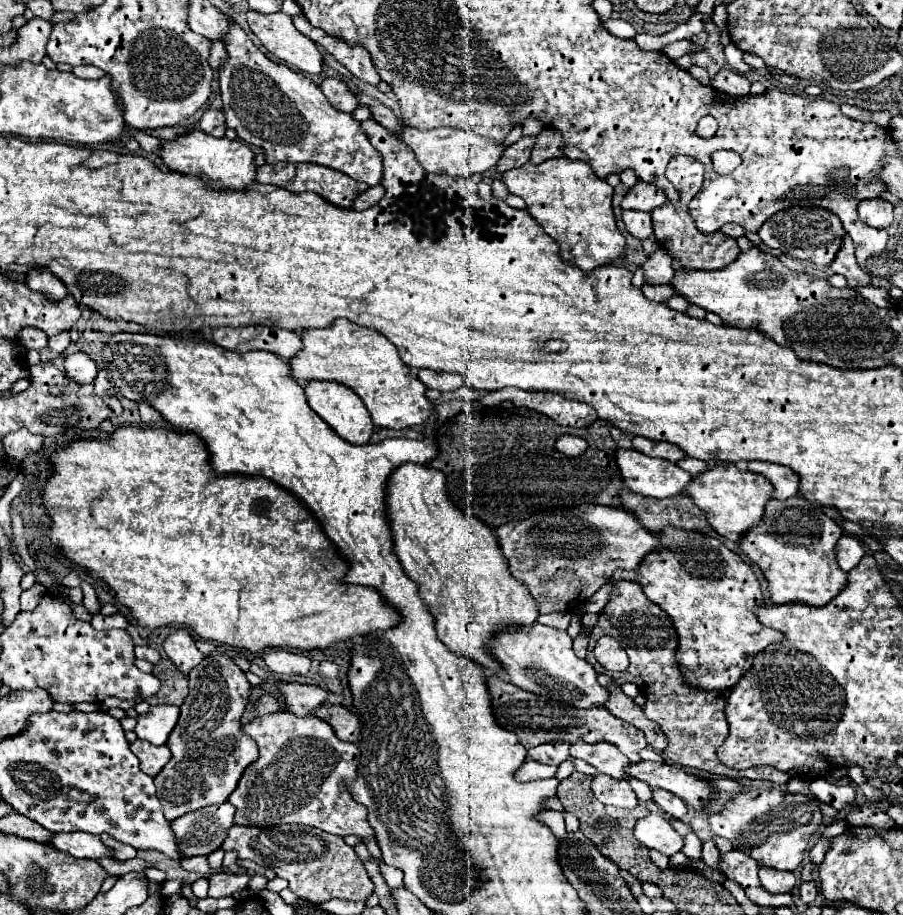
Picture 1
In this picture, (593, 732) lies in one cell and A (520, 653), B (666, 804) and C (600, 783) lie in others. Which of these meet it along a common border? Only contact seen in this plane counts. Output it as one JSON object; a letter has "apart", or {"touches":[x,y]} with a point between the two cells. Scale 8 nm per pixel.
{"A":{"touches":[551,699]},"B":"apart","C":"apart"}

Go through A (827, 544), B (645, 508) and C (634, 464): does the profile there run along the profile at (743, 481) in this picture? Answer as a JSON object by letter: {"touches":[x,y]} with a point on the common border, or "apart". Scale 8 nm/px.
{"A":{"touches":[759,522]},"B":{"touches":[699,508]},"C":{"touches":[689,485]}}

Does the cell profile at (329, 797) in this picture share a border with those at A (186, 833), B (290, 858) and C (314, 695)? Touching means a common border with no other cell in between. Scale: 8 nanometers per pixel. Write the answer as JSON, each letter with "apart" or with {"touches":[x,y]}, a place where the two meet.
{"A":{"touches":[234,810]},"B":{"touches":[291,824]},"C":{"touches":[298,716]}}

